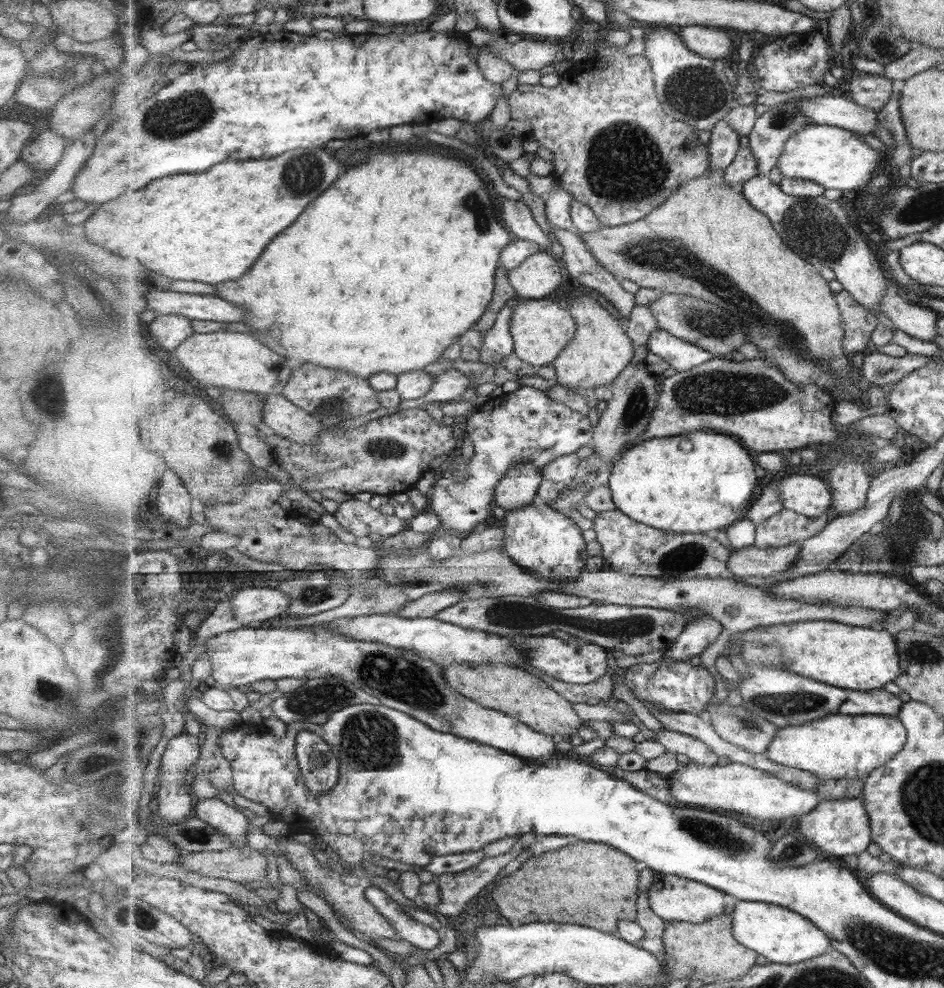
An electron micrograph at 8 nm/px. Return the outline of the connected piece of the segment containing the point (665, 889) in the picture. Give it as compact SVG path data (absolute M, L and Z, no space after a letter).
M664 873L650 888L651 909L667 922L681 921L703 924L713 917L724 915L725 893L710 885L688 880L686 877Z

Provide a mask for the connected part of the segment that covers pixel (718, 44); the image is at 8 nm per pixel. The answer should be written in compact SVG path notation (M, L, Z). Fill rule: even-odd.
M710 26L679 27L685 45L700 56L720 62L733 50L733 38L727 32Z

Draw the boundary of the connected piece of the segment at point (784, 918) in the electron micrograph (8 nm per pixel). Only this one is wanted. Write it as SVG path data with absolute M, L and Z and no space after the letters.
M761 902L734 904L734 936L746 948L764 956L767 962L799 964L831 950L831 938L818 925L789 908Z

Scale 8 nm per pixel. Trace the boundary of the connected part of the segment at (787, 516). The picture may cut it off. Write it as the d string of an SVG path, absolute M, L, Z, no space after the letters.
M785 509L759 523L756 531L755 546L768 549L801 543L820 534L827 527L832 514L823 514L811 520L801 513Z

